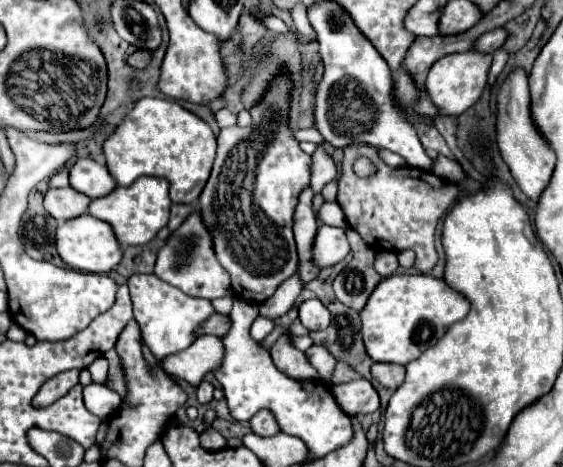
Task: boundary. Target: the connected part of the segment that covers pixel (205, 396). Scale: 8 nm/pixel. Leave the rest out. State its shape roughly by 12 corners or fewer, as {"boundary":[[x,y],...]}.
{"boundary":[[203,381],[197,387],[197,401],[209,403],[213,399],[213,385]]}

